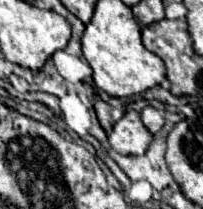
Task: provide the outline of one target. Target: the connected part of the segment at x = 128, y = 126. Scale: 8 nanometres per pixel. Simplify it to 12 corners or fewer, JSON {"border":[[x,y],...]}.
{"border":[[128,110],[108,134],[124,156],[148,150],[152,134],[140,114]]}

